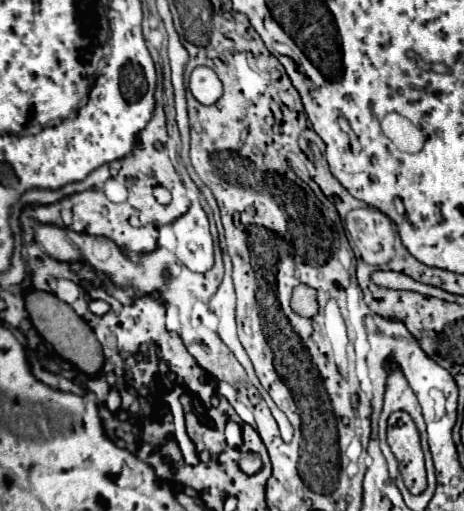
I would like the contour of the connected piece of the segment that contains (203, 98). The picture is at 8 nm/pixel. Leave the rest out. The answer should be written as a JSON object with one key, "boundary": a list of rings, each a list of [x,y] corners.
{"boundary":[[[196,67],[190,75],[188,87],[194,99],[202,105],[214,104],[223,93],[222,83],[210,67]]]}

